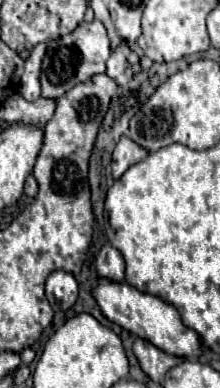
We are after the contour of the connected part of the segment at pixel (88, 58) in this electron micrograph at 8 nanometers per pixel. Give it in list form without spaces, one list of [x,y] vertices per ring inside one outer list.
[[[99,20],[89,24],[79,24],[71,34],[49,42],[47,54],[43,58],[43,76],[41,76],[41,96],[45,98],[59,98],[73,86],[89,80],[95,74],[105,72],[105,62],[109,58],[109,36],[105,26]]]

